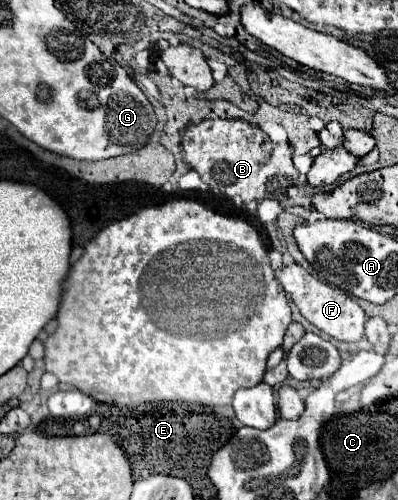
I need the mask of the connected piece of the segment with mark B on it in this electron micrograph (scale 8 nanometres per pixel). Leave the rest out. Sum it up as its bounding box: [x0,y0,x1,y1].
[181,120,299,202]

